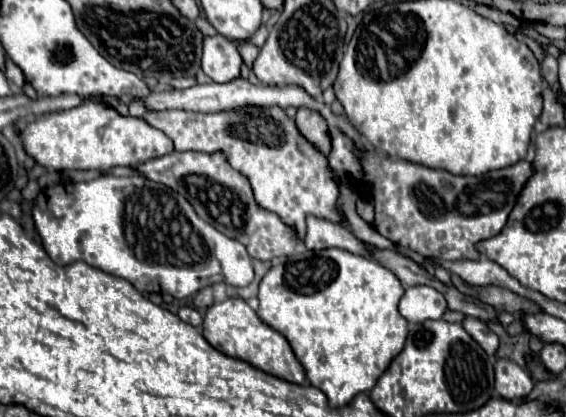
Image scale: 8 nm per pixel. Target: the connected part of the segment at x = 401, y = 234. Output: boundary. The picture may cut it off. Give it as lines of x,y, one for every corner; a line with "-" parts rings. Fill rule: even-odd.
373,148
363,160
365,178
375,202
377,232
397,246
425,258
437,260
477,260
477,244
503,232
525,184
535,174
529,160
487,172
483,176
455,176
399,158
379,156

